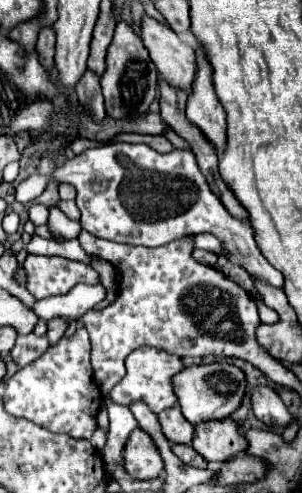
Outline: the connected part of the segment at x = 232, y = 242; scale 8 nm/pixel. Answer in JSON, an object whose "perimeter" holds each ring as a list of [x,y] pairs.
{"perimeter":[[[104,144],[74,156],[64,166],[54,170],[52,176],[34,174],[26,178],[16,188],[16,200],[32,202],[44,192],[48,182],[72,184],[76,188],[76,204],[82,212],[80,224],[98,238],[154,248],[184,236],[208,232],[220,240],[220,256],[228,262],[244,268],[262,284],[284,288],[284,276],[262,256],[256,246],[252,226],[230,216],[218,196],[214,196],[208,188],[192,150],[174,148],[168,154],[160,154],[146,144]]]}

